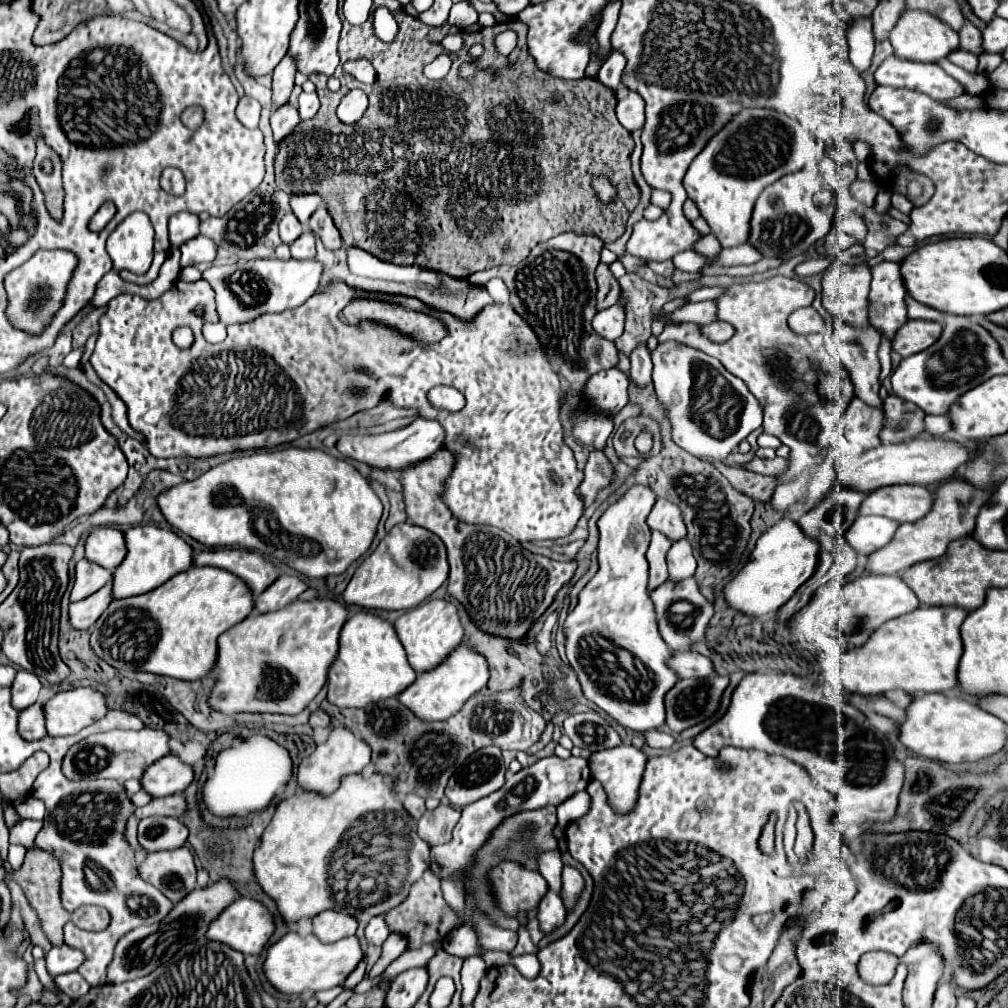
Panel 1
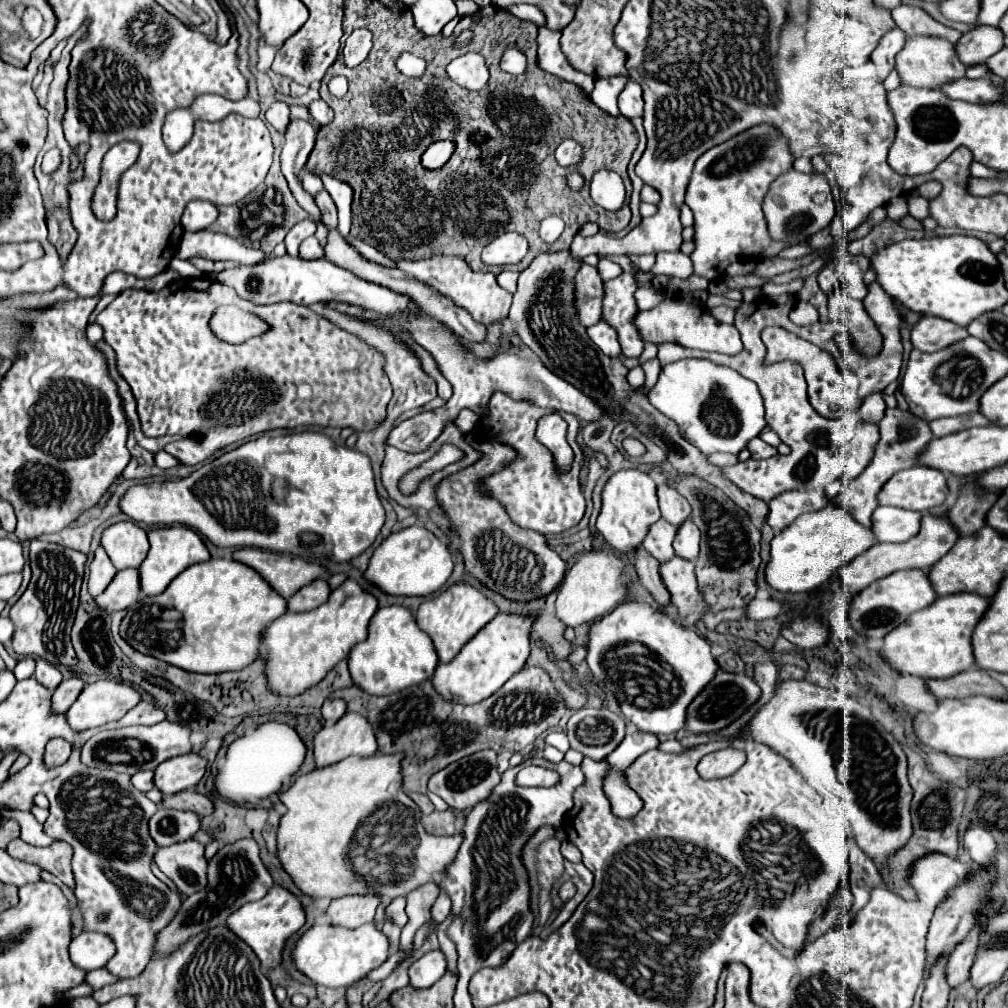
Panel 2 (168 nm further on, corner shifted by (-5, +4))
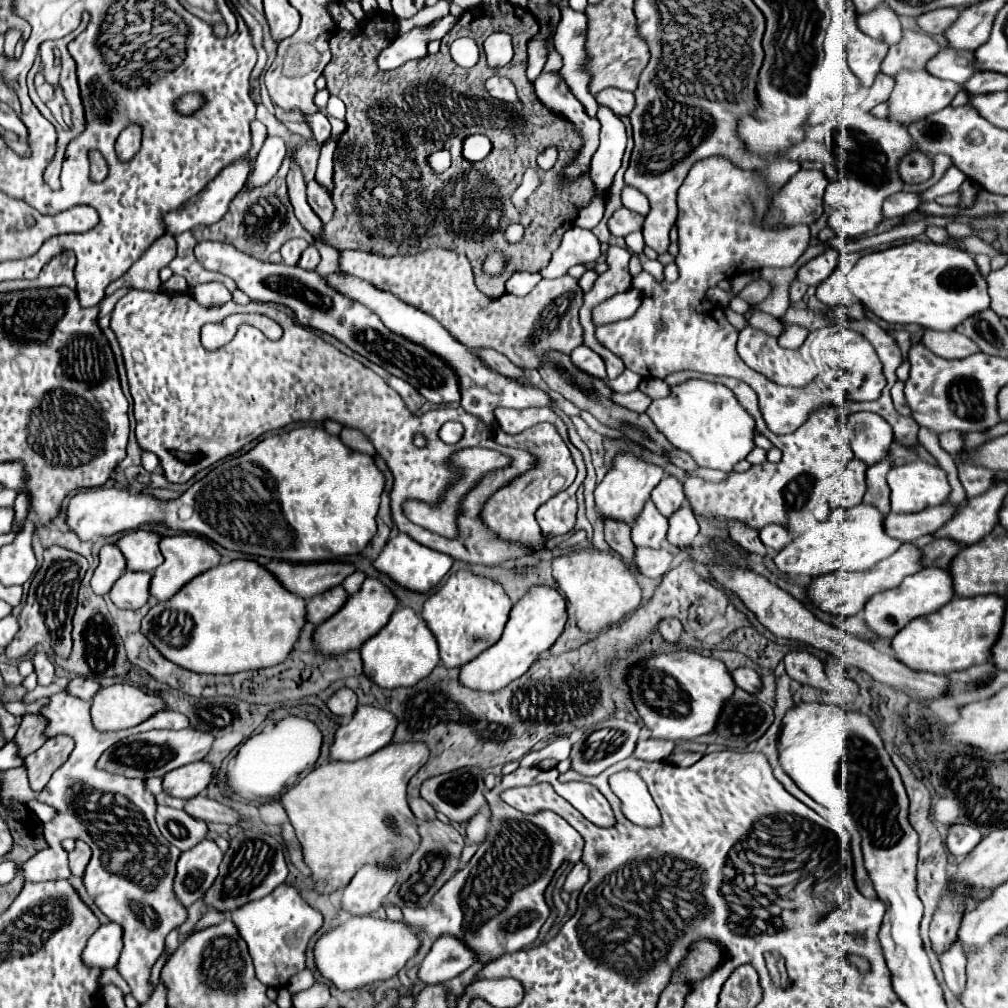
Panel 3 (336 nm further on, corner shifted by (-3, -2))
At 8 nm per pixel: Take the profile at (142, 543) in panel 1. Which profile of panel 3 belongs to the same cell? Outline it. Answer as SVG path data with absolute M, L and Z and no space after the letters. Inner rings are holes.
M175 534L175 536L161 538L159 548L161 548L161 554L163 554L165 562L161 566L157 566L157 570L153 570L153 574L151 574L151 586L149 586L151 596L157 598L157 600L169 600L191 578L195 578L197 574L201 574L201 572L217 566L219 560L221 560L219 552L211 546L211 542L203 540L197 534Z

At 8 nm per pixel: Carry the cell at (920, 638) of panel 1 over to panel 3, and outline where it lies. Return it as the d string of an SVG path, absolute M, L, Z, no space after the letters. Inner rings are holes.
M993 594L981 598L953 598L929 616L909 622L893 640L891 648L899 662L911 670L951 674L989 660L989 650L999 636L1005 614L1005 598Z

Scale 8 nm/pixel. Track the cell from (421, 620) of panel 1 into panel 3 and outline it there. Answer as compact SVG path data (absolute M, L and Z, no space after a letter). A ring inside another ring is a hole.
M467 570L451 574L447 582L425 600L421 612L421 618L427 622L427 628L433 632L439 644L441 664L449 668L459 668L481 654L485 648L495 644L501 638L511 606L513 604L503 592L501 584L471 574Z

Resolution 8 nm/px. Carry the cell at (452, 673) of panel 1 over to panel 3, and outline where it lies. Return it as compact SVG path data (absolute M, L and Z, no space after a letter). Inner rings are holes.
M533 586L509 612L509 622L505 624L501 640L489 646L489 650L483 650L473 662L459 668L459 682L481 692L497 692L505 688L509 682L523 676L541 652L551 648L551 644L563 632L565 620L567 614L563 596L549 586Z

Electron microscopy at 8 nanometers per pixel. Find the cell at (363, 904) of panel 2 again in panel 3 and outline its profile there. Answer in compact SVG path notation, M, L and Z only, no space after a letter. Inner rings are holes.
M363 866L343 892L341 910L349 916L369 916L377 912L397 880L397 872L389 868Z

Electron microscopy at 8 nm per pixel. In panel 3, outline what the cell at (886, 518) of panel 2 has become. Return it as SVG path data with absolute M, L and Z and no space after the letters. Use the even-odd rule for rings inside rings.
M949 502L935 506L935 508L925 508L915 514L891 512L885 516L883 526L891 538L897 538L901 542L913 542L923 534L931 534L931 532L939 530L947 520L953 518L955 512L957 512L957 508L951 506Z

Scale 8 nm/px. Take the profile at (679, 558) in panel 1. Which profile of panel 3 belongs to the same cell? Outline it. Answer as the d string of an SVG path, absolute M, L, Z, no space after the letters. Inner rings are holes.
M683 504L677 514L669 518L669 532L667 532L667 542L673 548L685 550L685 546L693 546L695 536L699 532L699 524L695 520L693 510L689 510L687 504Z

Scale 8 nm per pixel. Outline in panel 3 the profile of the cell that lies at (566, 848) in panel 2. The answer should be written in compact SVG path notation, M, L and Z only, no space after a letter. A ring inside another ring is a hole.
M579 860L579 862L571 868L571 872L567 874L567 880L565 880L563 890L569 892L569 894L575 892L575 890L581 890L581 888L585 886L587 878L589 878L589 870L587 870L587 866Z

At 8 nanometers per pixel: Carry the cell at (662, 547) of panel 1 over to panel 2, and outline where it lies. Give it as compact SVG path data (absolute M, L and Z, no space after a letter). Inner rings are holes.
M659 518L655 524L651 524L645 540L643 540L643 548L657 558L659 562L669 560L673 556L673 538L675 538L677 528L673 524L669 524L665 518Z

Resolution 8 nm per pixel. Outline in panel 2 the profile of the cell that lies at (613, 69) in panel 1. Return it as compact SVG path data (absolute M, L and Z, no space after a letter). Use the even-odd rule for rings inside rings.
M615 76L613 80L597 80L595 82L595 90L591 94L591 100L597 108L601 108L603 112L607 112L613 118L621 118L623 114L617 108L617 96L623 90L623 86L627 84L627 80L623 80L623 76Z

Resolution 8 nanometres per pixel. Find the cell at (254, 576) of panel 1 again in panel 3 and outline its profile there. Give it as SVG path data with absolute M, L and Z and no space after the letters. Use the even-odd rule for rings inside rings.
M269 560L265 568L285 586L291 594L305 600L339 586L349 574L355 572L351 564L343 562L321 562L321 564L295 564L285 560Z

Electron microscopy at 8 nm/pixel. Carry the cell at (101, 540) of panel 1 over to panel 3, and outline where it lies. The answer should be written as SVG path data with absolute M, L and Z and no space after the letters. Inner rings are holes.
M133 530L123 534L115 546L125 554L125 562L129 572L153 572L163 556L159 552L159 536L147 530Z

